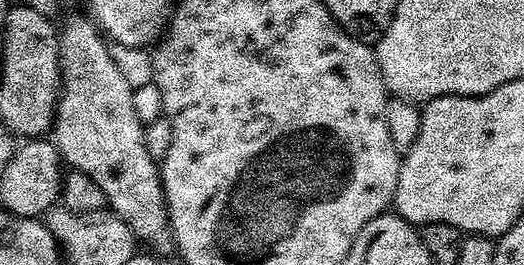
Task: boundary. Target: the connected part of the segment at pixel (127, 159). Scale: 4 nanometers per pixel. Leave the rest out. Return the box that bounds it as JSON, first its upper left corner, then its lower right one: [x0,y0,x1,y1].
[53,19,171,247]

